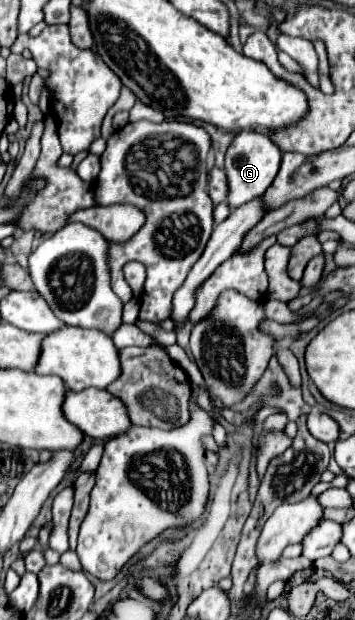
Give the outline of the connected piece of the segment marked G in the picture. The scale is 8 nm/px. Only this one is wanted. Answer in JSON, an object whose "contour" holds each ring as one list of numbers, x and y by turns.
{"contour":[[257,131,239,133,231,141,225,153,225,173,227,173,227,185,229,185,227,205,231,209,237,209,247,201,253,201,255,197,261,197,271,185,271,181,275,179,275,173,279,171,279,163,281,163,281,149,271,141,271,137]]}

